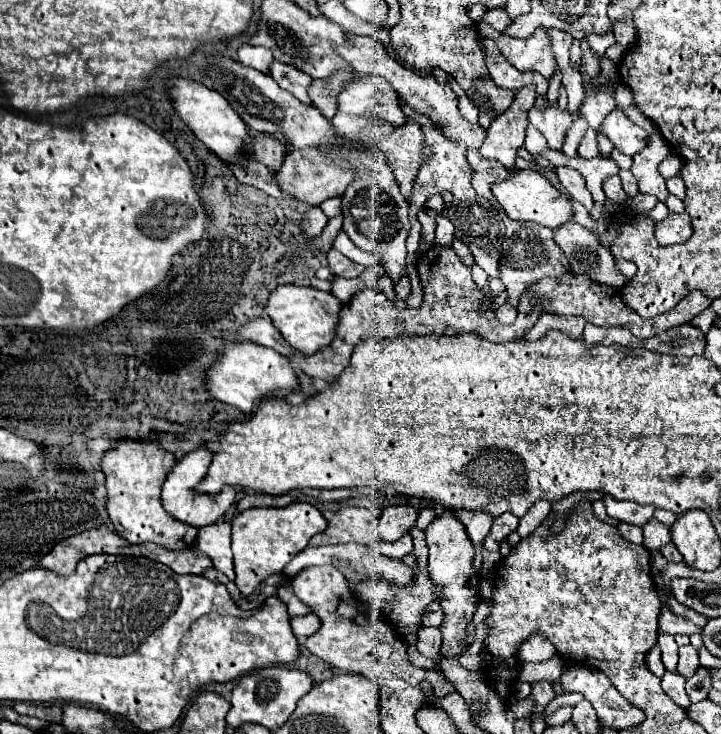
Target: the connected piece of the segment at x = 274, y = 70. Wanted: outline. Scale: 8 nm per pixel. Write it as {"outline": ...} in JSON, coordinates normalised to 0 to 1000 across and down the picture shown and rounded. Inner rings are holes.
{"outline":[[[380,82],[374,87],[374,104],[391,117],[391,123],[408,128],[419,142],[433,142],[427,131],[427,117],[433,106],[427,106],[427,101],[422,101],[419,95],[411,95],[408,90]]]}

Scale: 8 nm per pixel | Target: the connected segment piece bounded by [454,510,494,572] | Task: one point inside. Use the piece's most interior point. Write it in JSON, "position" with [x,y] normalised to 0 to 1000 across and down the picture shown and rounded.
{"position":[662,714]}

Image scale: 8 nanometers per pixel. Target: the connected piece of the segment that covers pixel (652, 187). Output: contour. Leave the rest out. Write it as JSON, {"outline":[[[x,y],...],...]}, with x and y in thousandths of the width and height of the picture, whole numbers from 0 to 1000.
{"outline":[[[907,180],[907,183],[902,183],[899,199],[888,210],[879,213],[879,223],[877,223],[877,237],[885,243],[888,262],[907,264],[915,275],[924,275],[924,270],[929,267],[929,262],[924,256],[924,245],[913,234],[915,221],[926,210],[929,210],[926,193],[918,188],[915,180]]]}

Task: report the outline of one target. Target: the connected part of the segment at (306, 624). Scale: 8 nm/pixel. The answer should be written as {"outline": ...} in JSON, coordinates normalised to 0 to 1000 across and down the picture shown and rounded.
{"outline":[[[424,837],[405,845],[405,861],[416,875],[422,875],[427,866],[433,866],[441,858],[444,858],[444,842],[438,837]]]}

